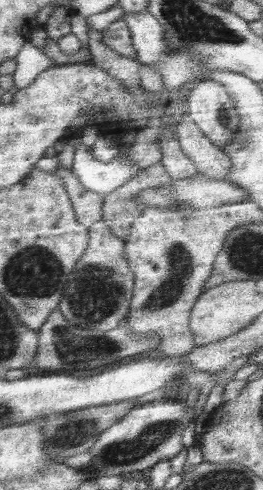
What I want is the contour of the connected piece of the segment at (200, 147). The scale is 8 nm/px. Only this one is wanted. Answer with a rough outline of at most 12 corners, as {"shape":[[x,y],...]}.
{"shape":[[183,115],[175,129],[198,173],[225,180],[229,156]]}

